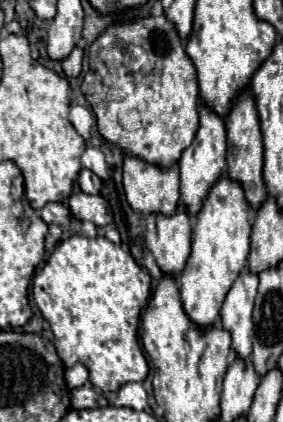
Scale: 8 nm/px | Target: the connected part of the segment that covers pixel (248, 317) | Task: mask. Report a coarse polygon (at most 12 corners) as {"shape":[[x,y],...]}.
{"shape":[[258,275],[232,285],[220,327],[236,357],[252,355],[252,305]]}

